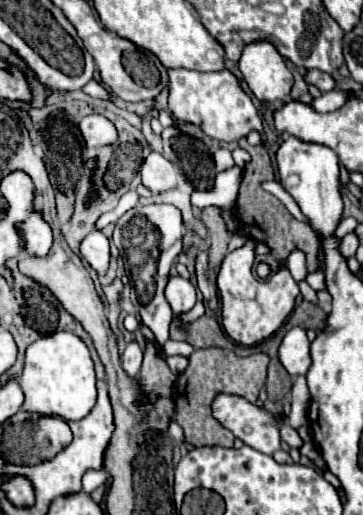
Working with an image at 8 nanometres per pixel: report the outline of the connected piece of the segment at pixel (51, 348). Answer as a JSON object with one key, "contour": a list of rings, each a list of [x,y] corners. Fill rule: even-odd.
{"contour":[[[60,330],[38,338],[26,350],[20,386],[26,396],[22,410],[36,412],[40,416],[60,416],[66,422],[74,422],[82,420],[96,404],[96,376],[90,352],[80,338]]]}

